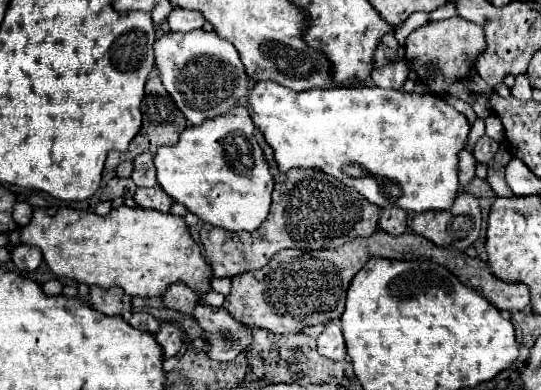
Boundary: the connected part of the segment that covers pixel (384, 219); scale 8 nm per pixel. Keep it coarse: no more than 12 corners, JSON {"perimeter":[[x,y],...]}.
{"perimeter":[[396,205],[380,211],[380,229],[406,231],[406,211]]}

